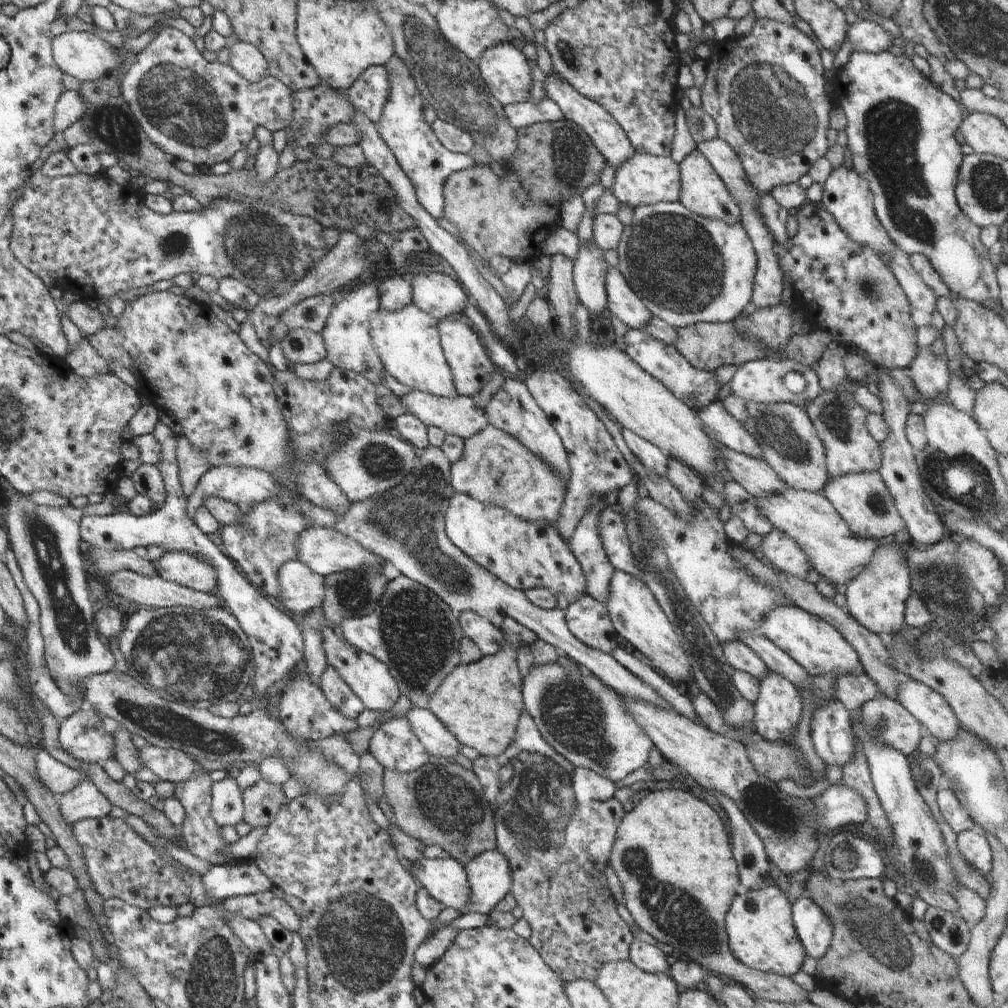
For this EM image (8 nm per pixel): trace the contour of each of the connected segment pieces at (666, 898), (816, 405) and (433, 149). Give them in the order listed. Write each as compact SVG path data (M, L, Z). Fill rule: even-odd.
M686 789L651 791L623 816L617 828L609 865L621 882L623 904L638 929L648 932L658 942L673 946L678 953L686 954L687 960L698 963L706 971L742 985L754 997L777 1003L806 1001L806 991L792 978L747 967L734 956L729 947L725 916L738 896L741 882L729 834L716 811L707 802Z
M847 377L846 386L824 391L820 396L814 397L814 400L811 400L805 408L818 438L823 442L829 480L846 473L872 472L881 468L880 443L867 429L869 412L858 405L853 397L855 391L850 389L855 383L859 385L858 382Z
M394 54L385 64L385 68L389 74L391 89L382 118L375 124L376 130L414 186L418 204L435 220L441 219L444 217L443 186L445 180L453 172L476 165L473 159L474 152L453 153L438 140L431 126L428 126L422 116L424 100L418 89L418 81L412 78L403 60Z

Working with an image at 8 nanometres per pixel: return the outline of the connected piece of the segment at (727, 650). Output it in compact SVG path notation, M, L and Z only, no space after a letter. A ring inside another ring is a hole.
M742 641L729 642L721 647L728 664L735 670L754 675L758 680L763 679L769 673L769 668L763 660Z

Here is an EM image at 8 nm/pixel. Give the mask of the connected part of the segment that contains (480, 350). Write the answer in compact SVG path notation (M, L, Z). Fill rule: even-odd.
M459 316L446 317L445 319L438 320L438 322L443 353L452 371L453 383L457 393L472 399L480 394L482 386L490 380L490 374L494 371L496 372L496 366L489 357L485 346L478 339L478 335L473 332L468 323L462 322Z

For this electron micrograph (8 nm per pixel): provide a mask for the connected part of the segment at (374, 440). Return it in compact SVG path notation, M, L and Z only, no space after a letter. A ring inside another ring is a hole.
M362 430L342 444L322 468L353 502L374 499L392 490L413 471L418 460L408 441L400 440L388 431Z

